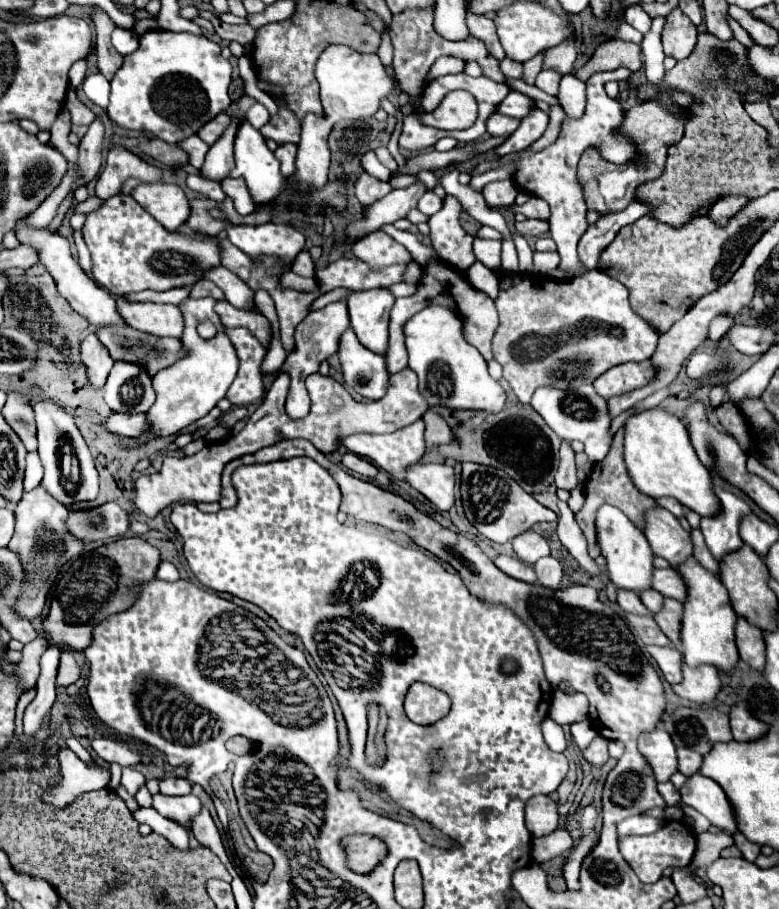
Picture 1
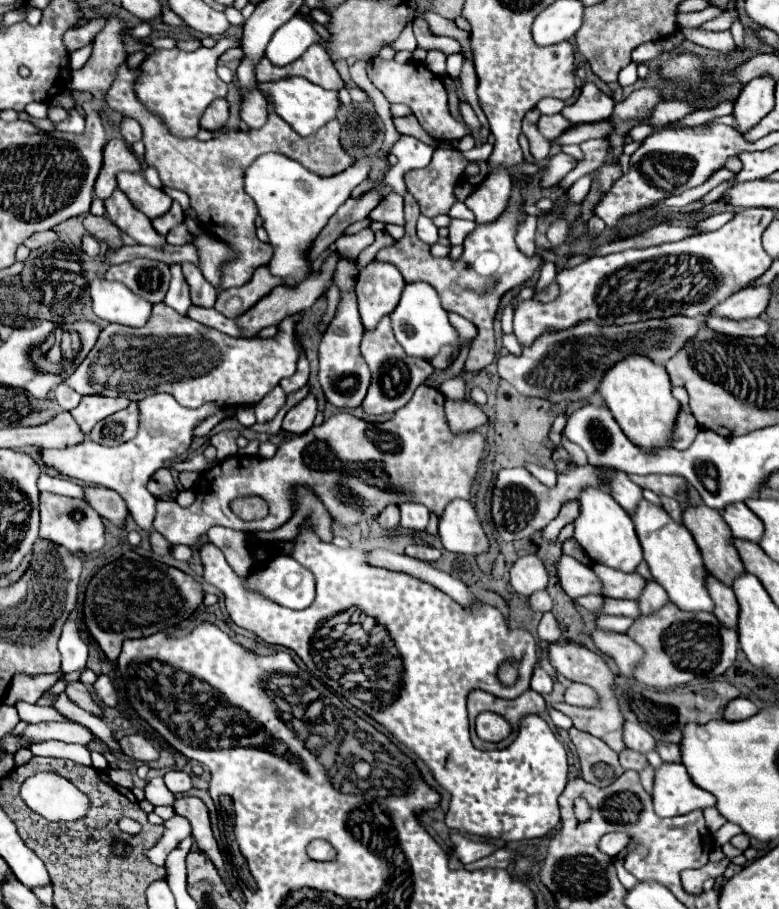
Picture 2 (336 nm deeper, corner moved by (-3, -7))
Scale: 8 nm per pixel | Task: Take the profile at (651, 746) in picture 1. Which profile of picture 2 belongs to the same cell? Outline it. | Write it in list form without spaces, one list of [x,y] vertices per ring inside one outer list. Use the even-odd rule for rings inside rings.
[[[632,722],[624,724],[624,742],[626,742],[626,748],[642,752],[642,754],[656,750],[656,740],[652,740],[652,736],[644,728]]]

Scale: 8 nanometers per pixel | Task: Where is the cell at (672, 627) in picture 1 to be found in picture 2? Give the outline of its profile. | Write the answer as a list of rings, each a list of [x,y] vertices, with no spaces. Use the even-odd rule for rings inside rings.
[[[654,580],[648,582],[648,588],[644,588],[644,592],[638,598],[638,604],[640,604],[640,610],[642,610],[644,616],[654,614],[662,606],[666,606],[666,602],[668,602],[666,590],[660,584],[656,584]]]

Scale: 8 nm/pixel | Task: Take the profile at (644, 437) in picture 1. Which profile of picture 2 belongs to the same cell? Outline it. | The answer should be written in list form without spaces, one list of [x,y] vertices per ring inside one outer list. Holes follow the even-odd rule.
[[[628,356],[628,360],[620,360],[620,364],[616,364],[616,368],[612,368],[612,372],[608,372],[600,384],[600,396],[604,398],[612,416],[628,440],[648,456],[672,446],[672,432],[680,412],[680,402],[672,396],[670,388],[672,386],[664,366],[652,364],[652,360],[644,360],[644,356]]]

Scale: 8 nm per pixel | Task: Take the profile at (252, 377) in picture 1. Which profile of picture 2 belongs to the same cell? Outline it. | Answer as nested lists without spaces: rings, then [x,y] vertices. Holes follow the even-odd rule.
[[[154,304],[152,320],[144,328],[130,328],[122,324],[108,324],[102,328],[98,342],[78,366],[78,370],[66,380],[78,394],[104,394],[104,396],[128,396],[128,400],[142,400],[152,394],[172,394],[182,406],[198,408],[204,402],[218,402],[220,406],[256,406],[266,392],[270,392],[282,378],[292,376],[296,370],[298,348],[292,340],[294,322],[298,316],[286,320],[286,340],[274,338],[232,338],[214,328],[204,328],[200,322],[180,316],[166,304]]]

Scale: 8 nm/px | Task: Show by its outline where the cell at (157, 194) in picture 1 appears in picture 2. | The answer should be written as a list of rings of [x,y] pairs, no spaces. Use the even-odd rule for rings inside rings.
[[[122,172],[116,176],[118,178],[118,188],[130,198],[130,202],[144,212],[148,218],[158,218],[162,214],[166,214],[172,206],[172,198],[160,190],[154,188],[150,184],[146,184],[142,174],[130,174],[130,172]]]

